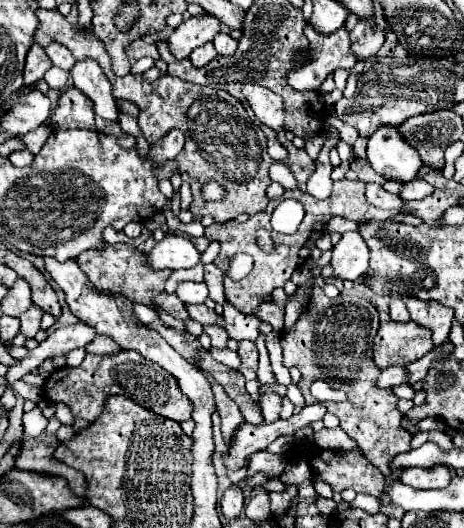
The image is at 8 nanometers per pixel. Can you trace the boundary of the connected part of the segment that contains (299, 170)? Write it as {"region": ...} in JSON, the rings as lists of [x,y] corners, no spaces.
{"region":[[[277,137],[277,139],[279,139],[279,143],[289,151],[289,155],[287,155],[287,159],[285,159],[287,167],[295,173],[295,179],[297,179],[297,181],[305,183],[305,181],[313,175],[313,171],[315,171],[315,161],[313,161],[305,151],[297,149],[297,147],[295,147],[291,141],[287,141],[285,137]]]}

